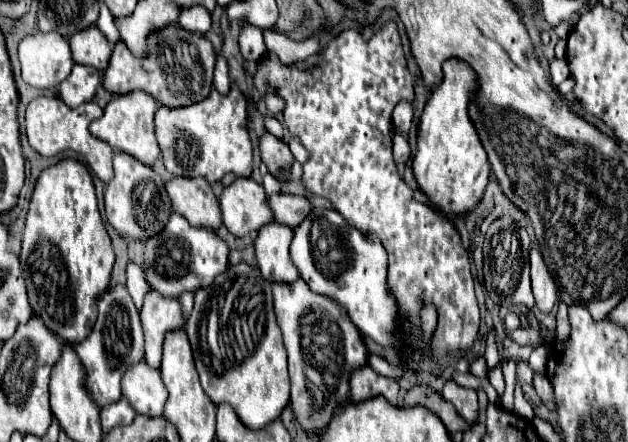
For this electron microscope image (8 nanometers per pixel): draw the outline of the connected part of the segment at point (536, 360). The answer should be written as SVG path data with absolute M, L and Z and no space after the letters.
M538 345L536 349L532 349L532 355L528 359L530 367L534 373L542 373L546 375L546 365L548 365L548 349L544 349L542 345Z

